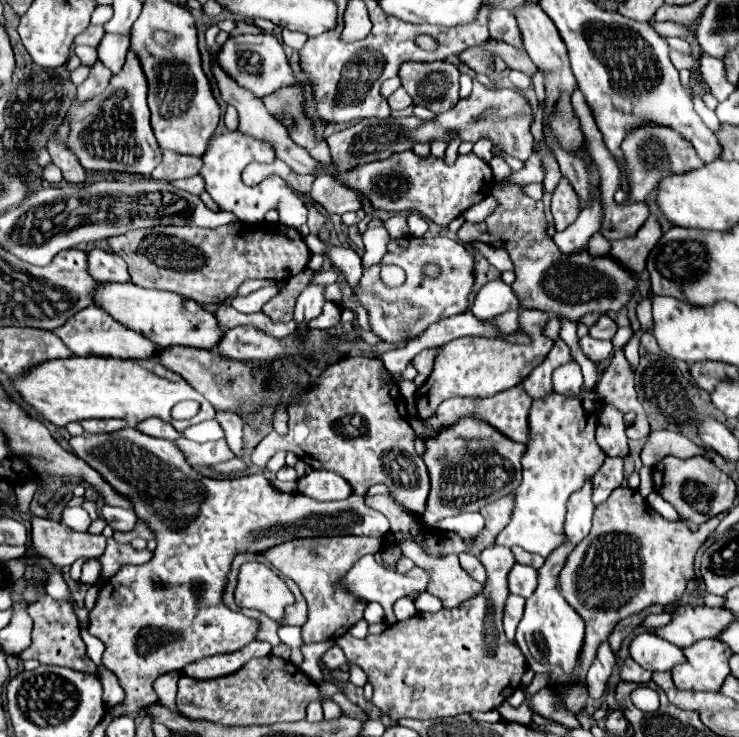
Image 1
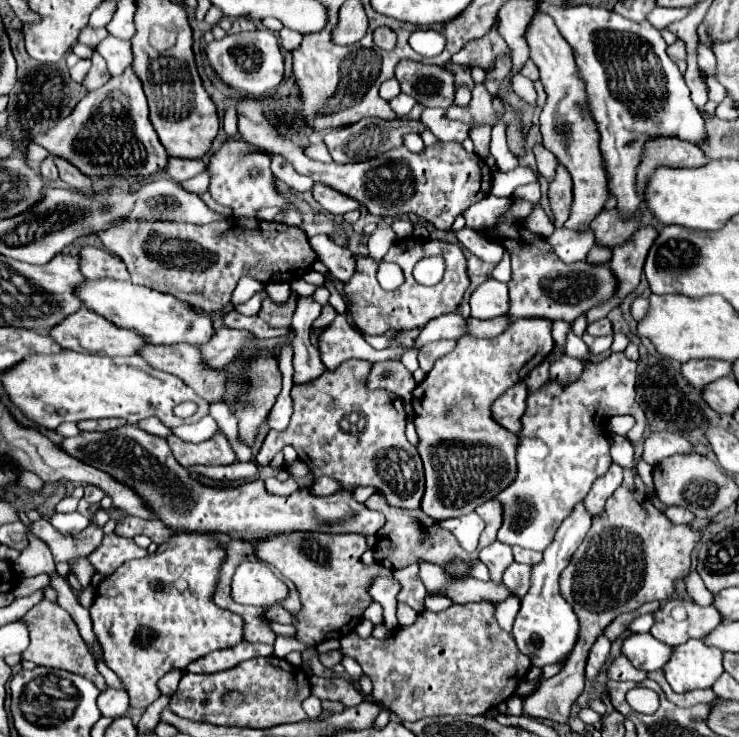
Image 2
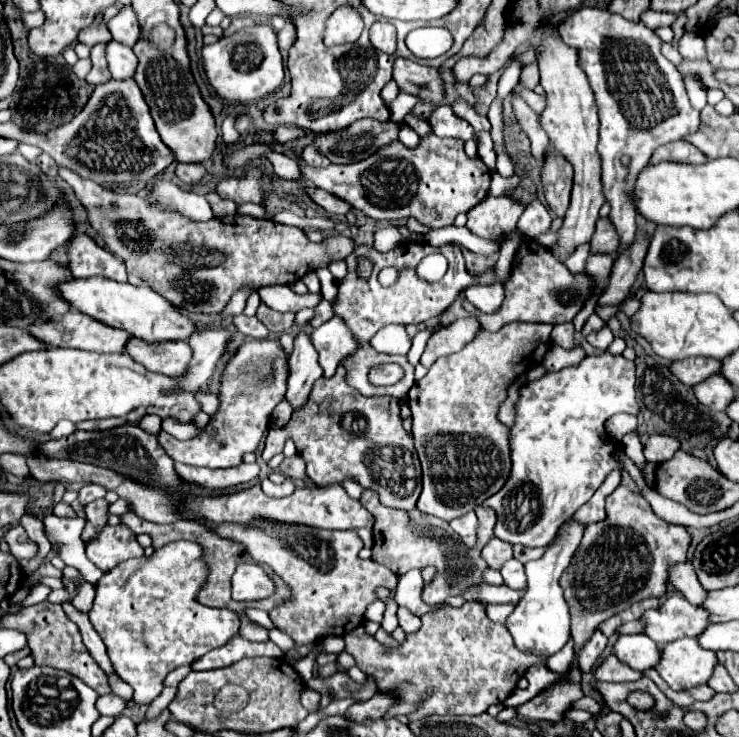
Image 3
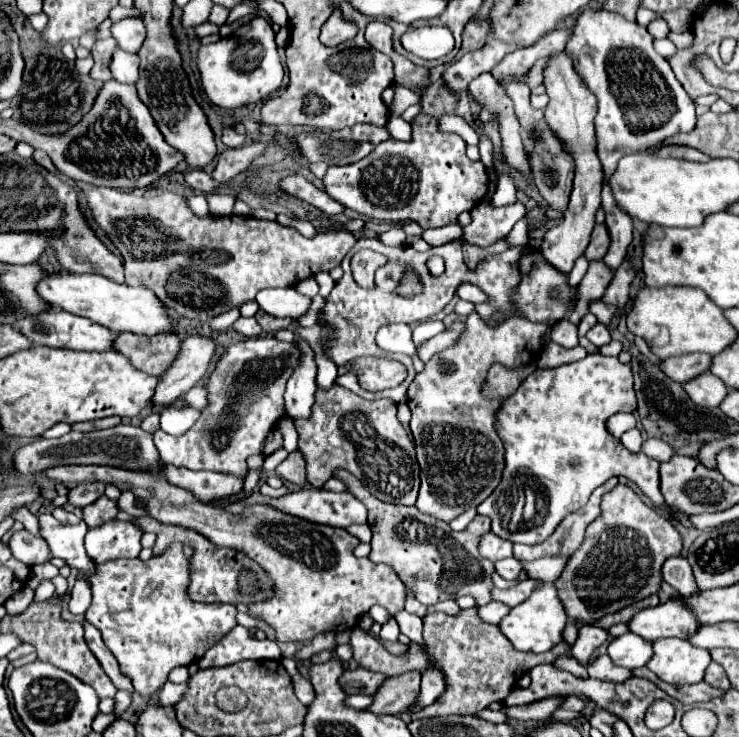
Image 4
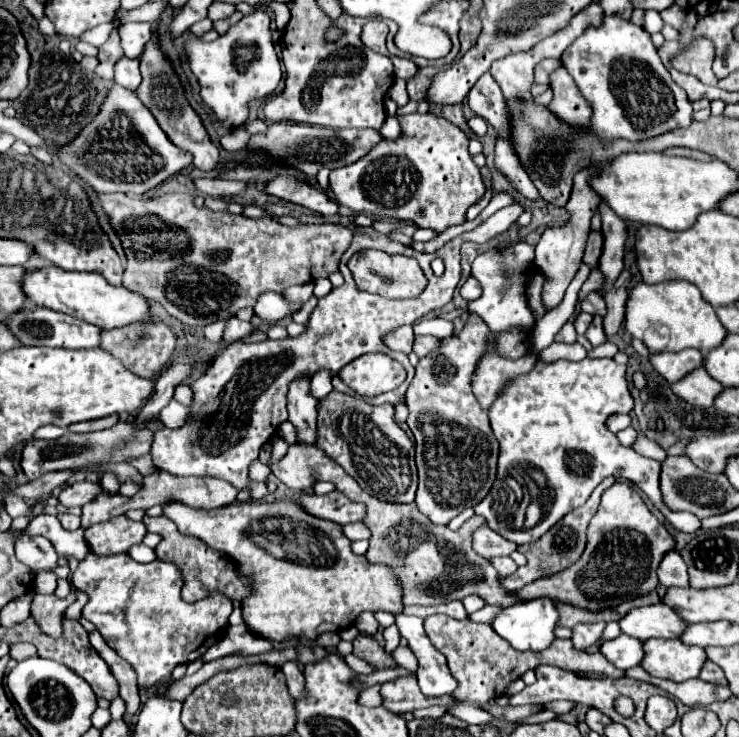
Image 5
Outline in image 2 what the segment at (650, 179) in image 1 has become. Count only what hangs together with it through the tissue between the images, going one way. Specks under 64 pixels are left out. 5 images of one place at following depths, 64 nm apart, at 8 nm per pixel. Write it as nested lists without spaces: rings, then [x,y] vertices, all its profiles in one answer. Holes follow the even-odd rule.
[[[654,136],[644,148],[644,156],[638,164],[638,174],[636,174],[636,190],[642,196],[646,190],[646,184],[660,166],[668,168],[698,168],[704,166],[708,158],[704,152],[684,140],[670,138],[670,136]]]

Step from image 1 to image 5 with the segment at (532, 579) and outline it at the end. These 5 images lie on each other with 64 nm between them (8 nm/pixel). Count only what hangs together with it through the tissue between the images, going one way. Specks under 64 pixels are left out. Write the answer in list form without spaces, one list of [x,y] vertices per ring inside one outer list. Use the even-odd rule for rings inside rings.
[[[494,558],[490,562],[494,564],[494,568],[498,570],[500,576],[510,576],[510,574],[514,574],[518,570],[518,564],[512,558]]]

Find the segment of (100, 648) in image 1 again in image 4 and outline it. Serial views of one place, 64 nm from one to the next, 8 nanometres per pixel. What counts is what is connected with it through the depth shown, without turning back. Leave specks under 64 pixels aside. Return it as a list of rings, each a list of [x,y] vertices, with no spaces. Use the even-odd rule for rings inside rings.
[[[118,690],[116,692],[116,714],[122,714],[132,702],[132,692],[128,690]]]

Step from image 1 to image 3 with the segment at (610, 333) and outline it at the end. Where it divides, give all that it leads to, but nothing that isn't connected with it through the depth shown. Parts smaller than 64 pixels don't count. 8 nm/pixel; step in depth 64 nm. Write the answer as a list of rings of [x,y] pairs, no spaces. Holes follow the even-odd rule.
[[[592,314],[592,316],[588,318],[588,322],[584,324],[584,328],[582,328],[582,334],[584,334],[584,336],[588,336],[590,332],[598,332],[598,330],[602,330],[602,328],[604,328],[604,324],[606,324],[606,322],[604,322],[598,314]]]

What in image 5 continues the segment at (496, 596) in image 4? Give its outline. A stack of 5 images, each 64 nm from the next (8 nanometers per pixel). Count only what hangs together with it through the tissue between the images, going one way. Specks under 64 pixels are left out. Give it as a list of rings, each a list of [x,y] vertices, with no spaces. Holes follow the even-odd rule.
[[[616,482],[602,494],[602,502],[588,526],[588,540],[578,562],[550,578],[538,578],[524,588],[512,592],[518,602],[534,596],[550,596],[556,602],[570,604],[580,610],[600,612],[616,608],[626,600],[646,596],[658,586],[658,564],[664,554],[674,550],[674,538],[662,522],[646,508],[640,494],[626,482]]]

